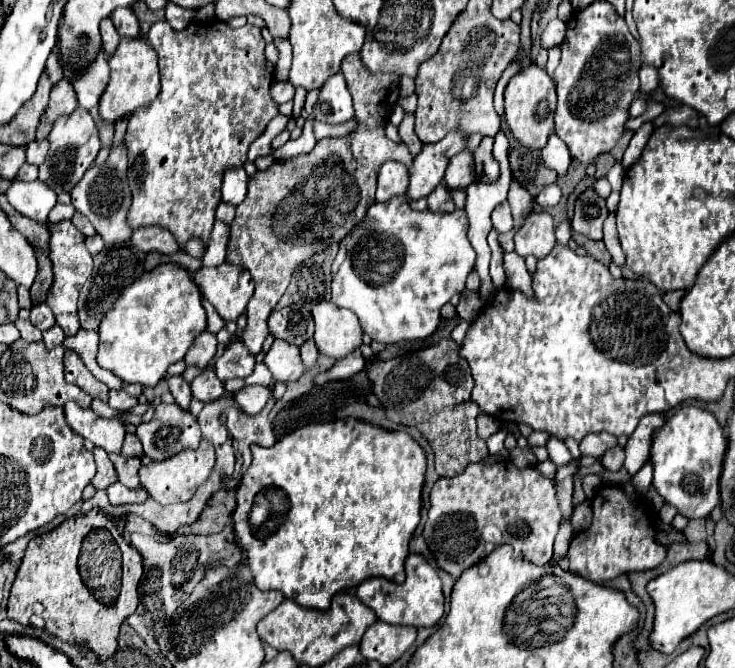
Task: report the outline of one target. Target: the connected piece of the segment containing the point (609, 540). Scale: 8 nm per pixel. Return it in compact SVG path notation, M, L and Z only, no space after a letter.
M603 486L593 498L592 508L592 526L570 544L570 572L600 584L620 574L656 568L666 558L666 548L654 540L653 517L646 505L640 508L620 488Z

